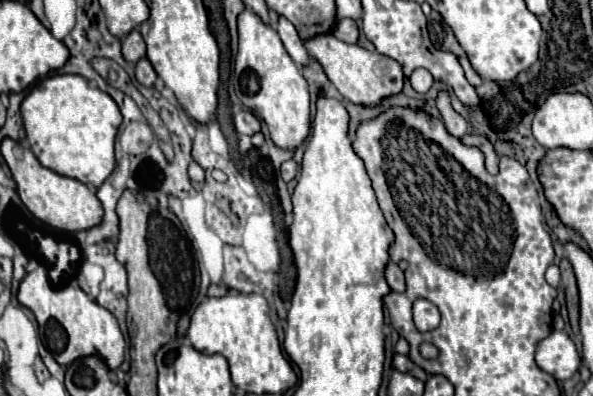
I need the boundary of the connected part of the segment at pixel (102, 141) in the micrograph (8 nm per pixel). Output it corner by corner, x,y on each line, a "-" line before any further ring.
53,75
39,81
21,103
21,118
26,139
39,163
59,175
99,187
115,169
115,137
123,121
117,103
101,89
91,89
81,75

